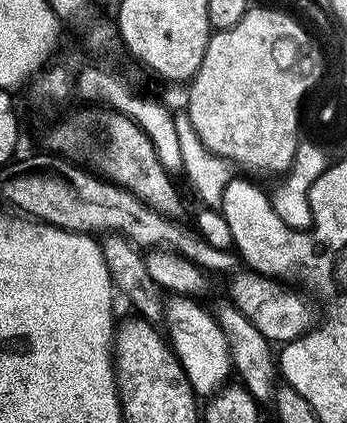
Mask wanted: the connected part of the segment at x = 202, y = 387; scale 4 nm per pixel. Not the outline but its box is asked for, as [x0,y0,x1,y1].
[164,295,232,397]

